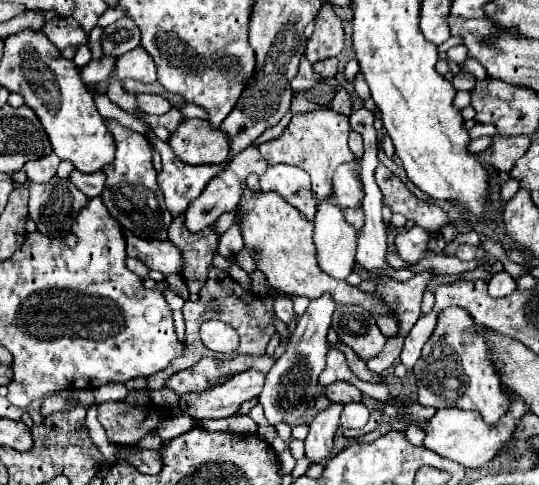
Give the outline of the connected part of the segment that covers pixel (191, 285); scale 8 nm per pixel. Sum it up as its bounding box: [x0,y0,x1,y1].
[168,217,220,295]

